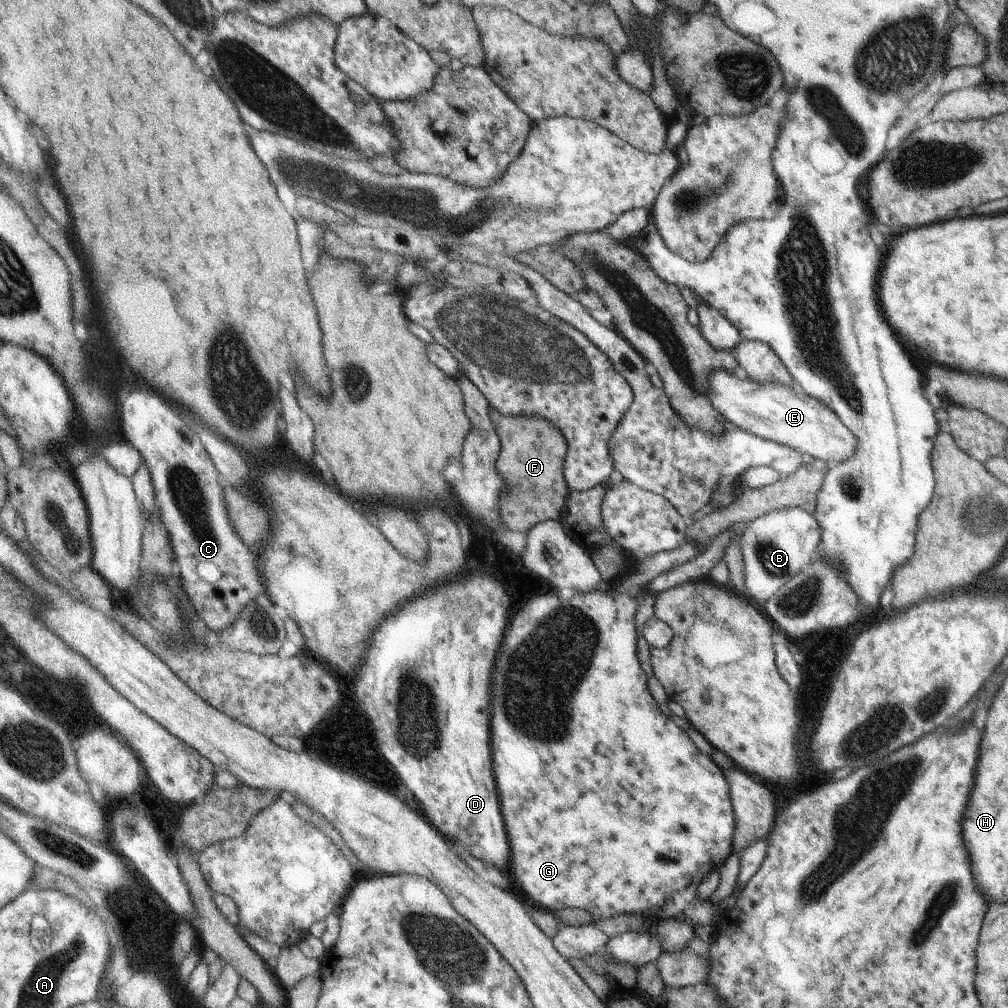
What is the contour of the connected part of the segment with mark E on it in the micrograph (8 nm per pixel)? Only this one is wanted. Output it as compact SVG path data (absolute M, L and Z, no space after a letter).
M737 367L733 373L713 371L708 376L707 390L714 408L729 425L791 447L799 451L804 458L816 459L818 463L828 465L841 464L857 451L856 436L845 426L836 413L831 412L820 401L801 392L796 385L784 387L780 383L757 383L743 375Z

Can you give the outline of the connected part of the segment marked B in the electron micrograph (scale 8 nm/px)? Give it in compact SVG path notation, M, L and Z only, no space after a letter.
M797 507L764 513L747 522L747 529L740 537L742 573L745 592L749 598L765 602L780 586L791 580L800 570L814 560L820 542L820 530L813 515Z

